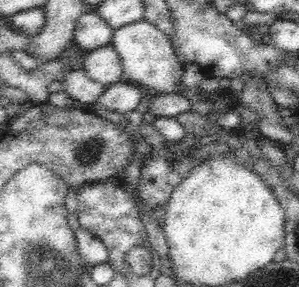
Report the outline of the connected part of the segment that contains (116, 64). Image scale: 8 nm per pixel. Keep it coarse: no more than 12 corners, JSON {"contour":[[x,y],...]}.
{"contour":[[110,45],[89,52],[82,69],[104,86],[124,80]]}

